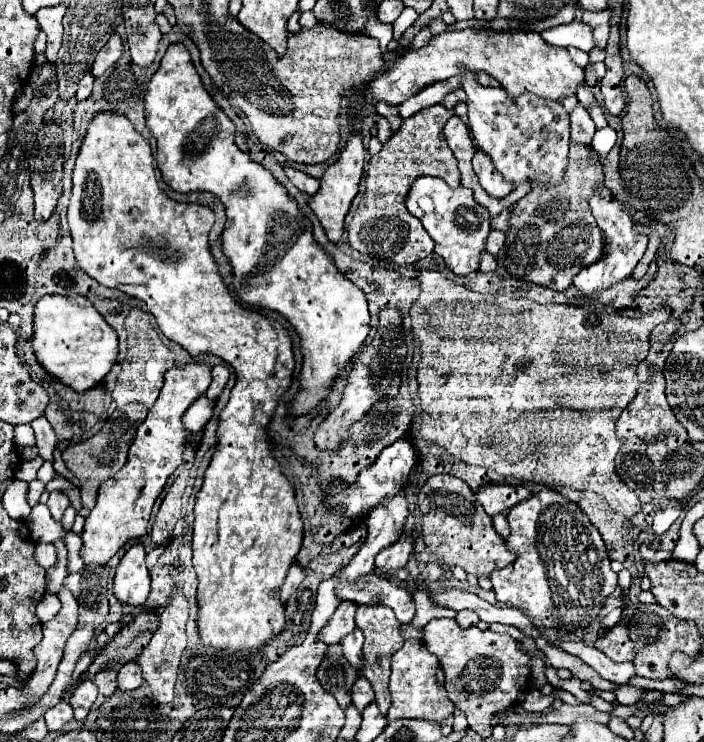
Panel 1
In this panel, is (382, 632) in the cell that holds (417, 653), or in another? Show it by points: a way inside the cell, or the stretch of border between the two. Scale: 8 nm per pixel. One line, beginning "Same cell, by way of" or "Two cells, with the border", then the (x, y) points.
Two cells, with the border (387, 717), (392, 702), (389, 688), (391, 675), (391, 658), (392, 655), (395, 654), (395, 652), (399, 650), (401, 646), (403, 646), (404, 640)

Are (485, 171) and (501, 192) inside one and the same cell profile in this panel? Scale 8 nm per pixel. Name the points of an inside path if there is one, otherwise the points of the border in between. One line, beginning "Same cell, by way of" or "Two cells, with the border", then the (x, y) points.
Same cell, by way of (492, 186)

